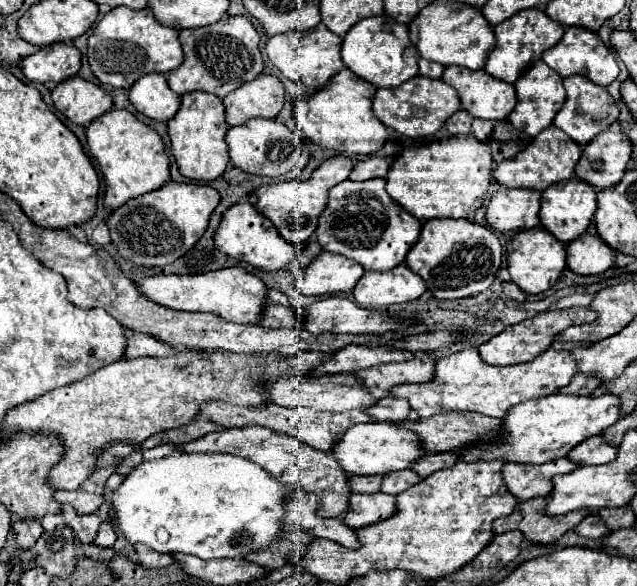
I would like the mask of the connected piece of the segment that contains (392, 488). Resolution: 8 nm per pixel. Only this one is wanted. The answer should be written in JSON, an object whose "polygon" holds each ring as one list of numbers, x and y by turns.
{"polygon":[[405,469,405,471,399,471,399,473,391,473,391,475,383,477,383,487,381,487,381,491,389,493,389,495,399,495,399,493,403,493,405,489,413,487,413,485,415,485,417,481,421,481,421,479,423,479,423,477,417,475,417,473,411,471,411,469]]}

